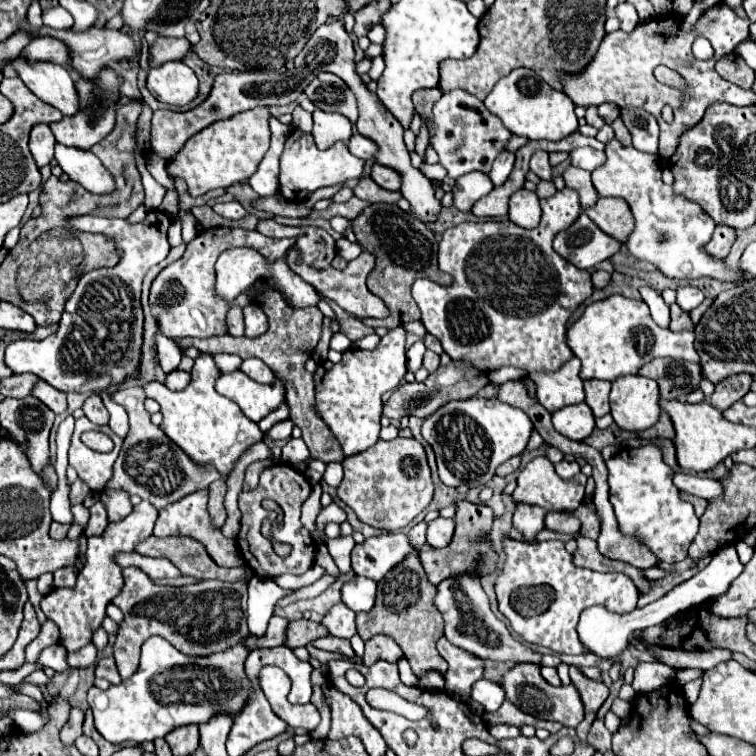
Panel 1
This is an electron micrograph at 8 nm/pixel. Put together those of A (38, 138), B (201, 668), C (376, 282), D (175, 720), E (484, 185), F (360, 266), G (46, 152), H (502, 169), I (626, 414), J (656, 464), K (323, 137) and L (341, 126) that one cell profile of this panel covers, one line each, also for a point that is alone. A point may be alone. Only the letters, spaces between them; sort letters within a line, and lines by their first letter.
A G
B D
C
E
F
H
I
J
K L

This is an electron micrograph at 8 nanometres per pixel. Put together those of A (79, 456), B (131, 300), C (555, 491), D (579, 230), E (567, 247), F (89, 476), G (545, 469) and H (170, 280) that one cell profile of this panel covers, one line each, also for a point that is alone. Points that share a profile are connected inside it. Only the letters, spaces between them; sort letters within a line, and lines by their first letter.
A F
B
C G
D E
H

